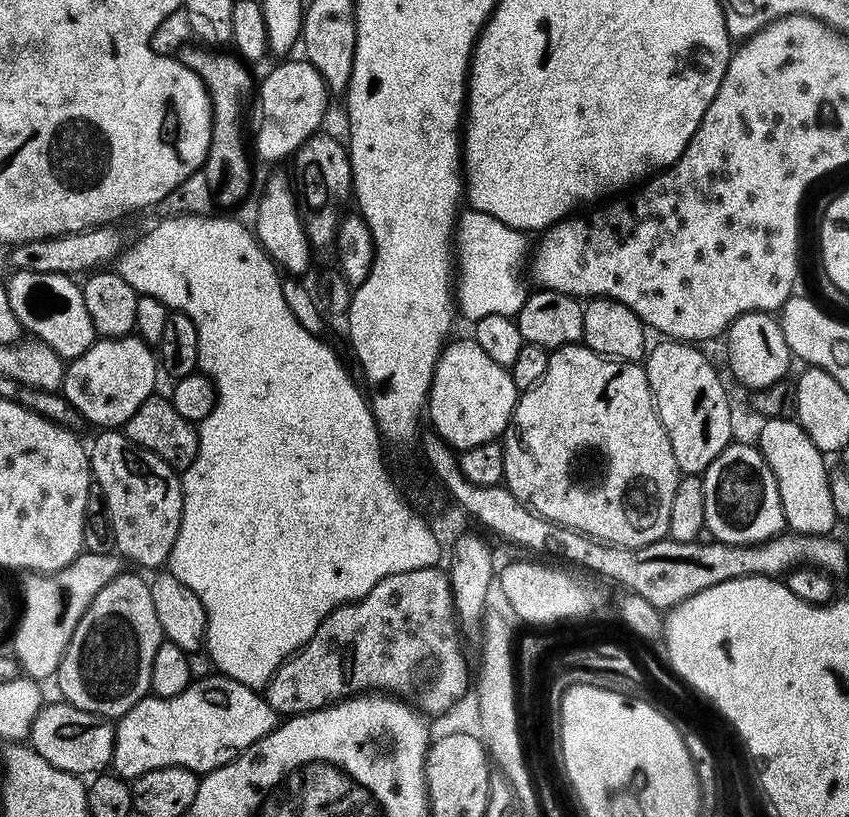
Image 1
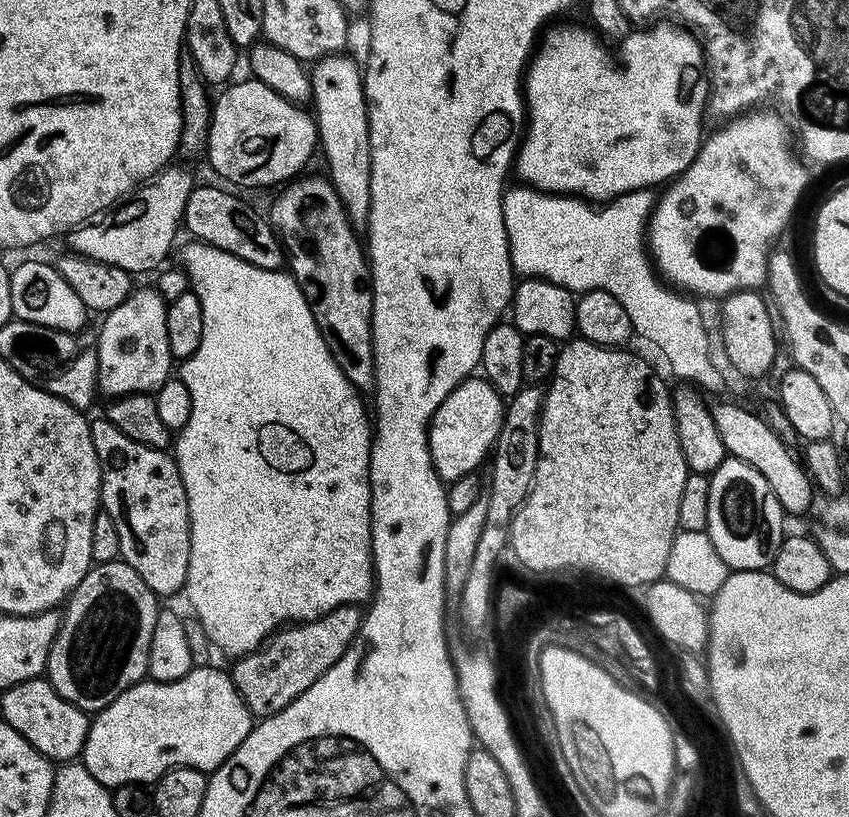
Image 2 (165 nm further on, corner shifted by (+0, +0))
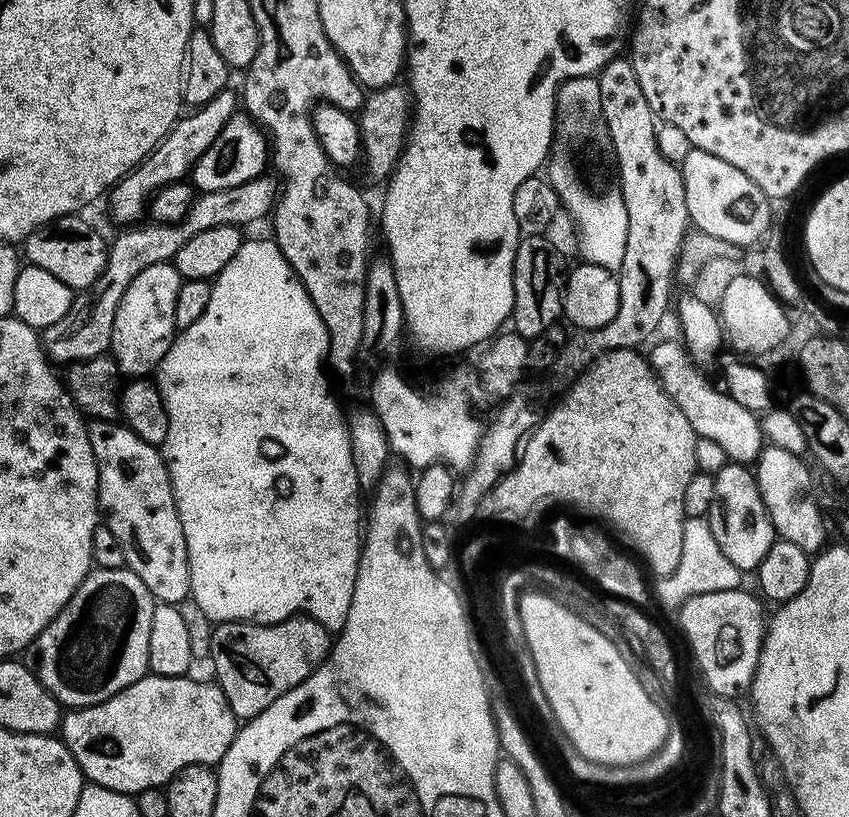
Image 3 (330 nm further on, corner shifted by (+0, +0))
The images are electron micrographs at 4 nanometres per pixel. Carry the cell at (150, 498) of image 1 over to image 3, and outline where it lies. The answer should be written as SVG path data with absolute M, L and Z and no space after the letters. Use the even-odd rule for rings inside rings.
M93 419L88 426L90 434L90 442L94 450L94 458L98 466L98 494L100 495L100 506L103 515L106 517L106 523L122 544L125 550L125 565L134 574L138 574L138 578L142 578L142 582L146 582L146 590L150 590L152 599L161 604L183 605L183 600L189 599L192 587L190 586L190 574L188 573L188 551L186 550L186 534L182 530L182 518L178 514L178 506L174 498L174 490L172 489L172 479L168 473L168 462L165 453L159 447L142 439L137 432L129 427L127 423L117 422L116 420L98 420Z

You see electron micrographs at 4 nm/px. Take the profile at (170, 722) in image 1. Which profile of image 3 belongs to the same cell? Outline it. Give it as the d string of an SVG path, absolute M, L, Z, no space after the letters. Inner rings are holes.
M143 676L138 682L126 686L118 694L101 704L89 708L73 708L63 713L58 735L74 754L78 766L84 771L85 781L108 787L110 790L135 794L147 788L167 785L178 770L195 764L219 765L230 750L238 731L236 715L226 702L226 694L219 684L192 680L186 676Z

